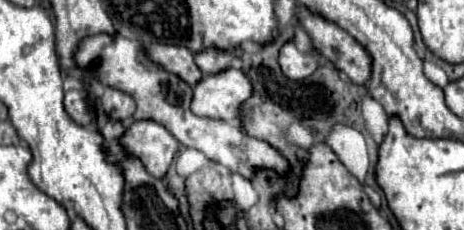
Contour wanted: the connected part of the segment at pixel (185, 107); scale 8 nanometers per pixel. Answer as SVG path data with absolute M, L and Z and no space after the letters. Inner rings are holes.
M96 34L92 38L86 38L80 42L80 48L76 52L76 64L78 66L90 66L92 60L100 58L100 66L94 70L94 76L106 84L116 86L118 90L124 90L130 94L136 102L134 120L154 120L162 124L182 146L198 148L206 152L208 158L220 162L230 172L242 174L244 178L252 178L256 168L272 168L276 172L286 172L288 162L274 150L270 144L256 140L248 136L240 126L234 126L226 120L214 120L214 118L202 118L190 112L190 86L184 84L178 76L150 64L146 56L140 52L140 42L128 40L120 34L108 36L108 34Z

